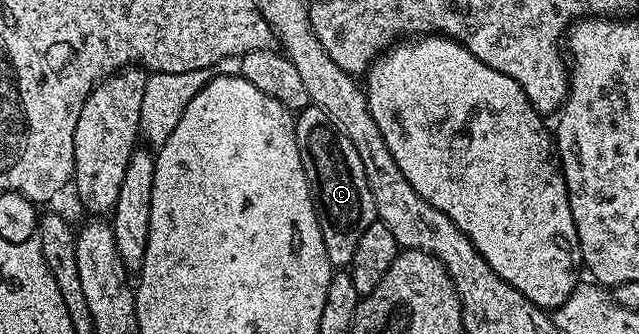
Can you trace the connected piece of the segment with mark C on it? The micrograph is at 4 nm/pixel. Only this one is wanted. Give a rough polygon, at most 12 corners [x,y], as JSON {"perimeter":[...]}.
{"perimeter":[[319,106],[294,135],[331,267],[376,221],[364,164]]}

